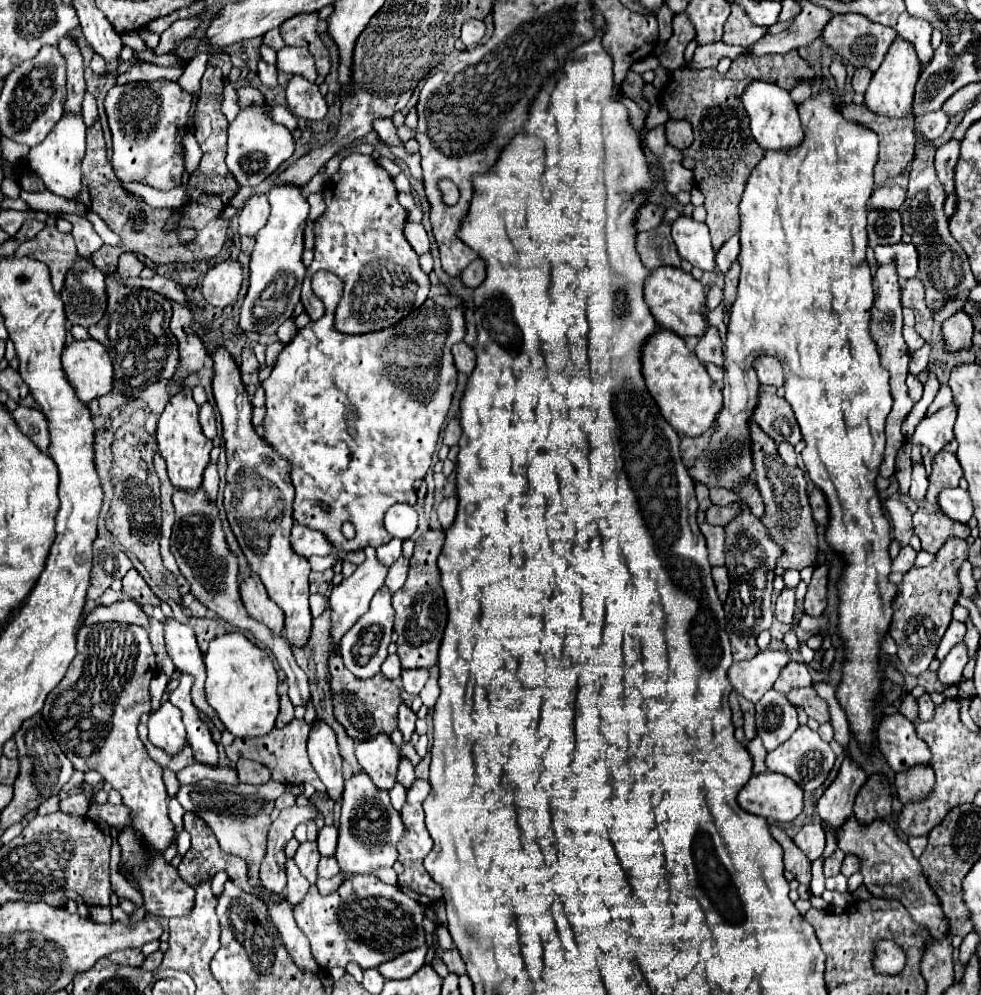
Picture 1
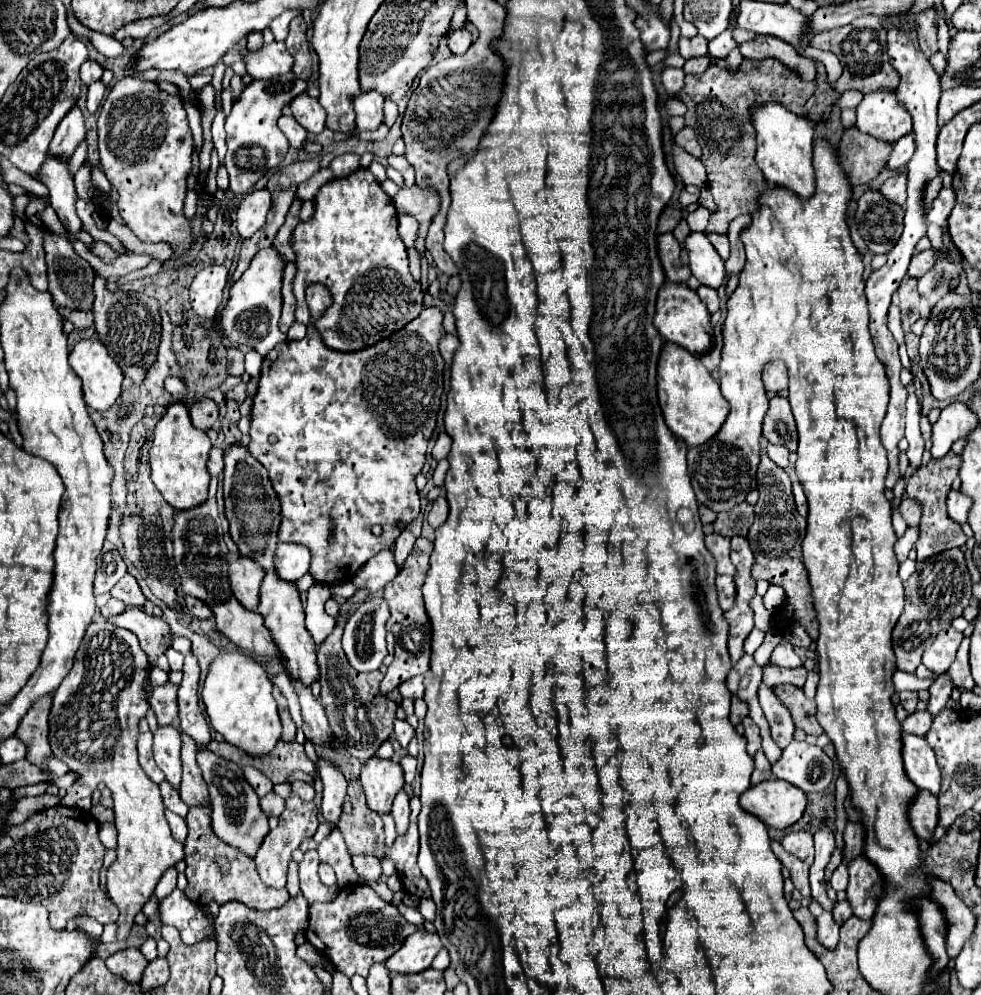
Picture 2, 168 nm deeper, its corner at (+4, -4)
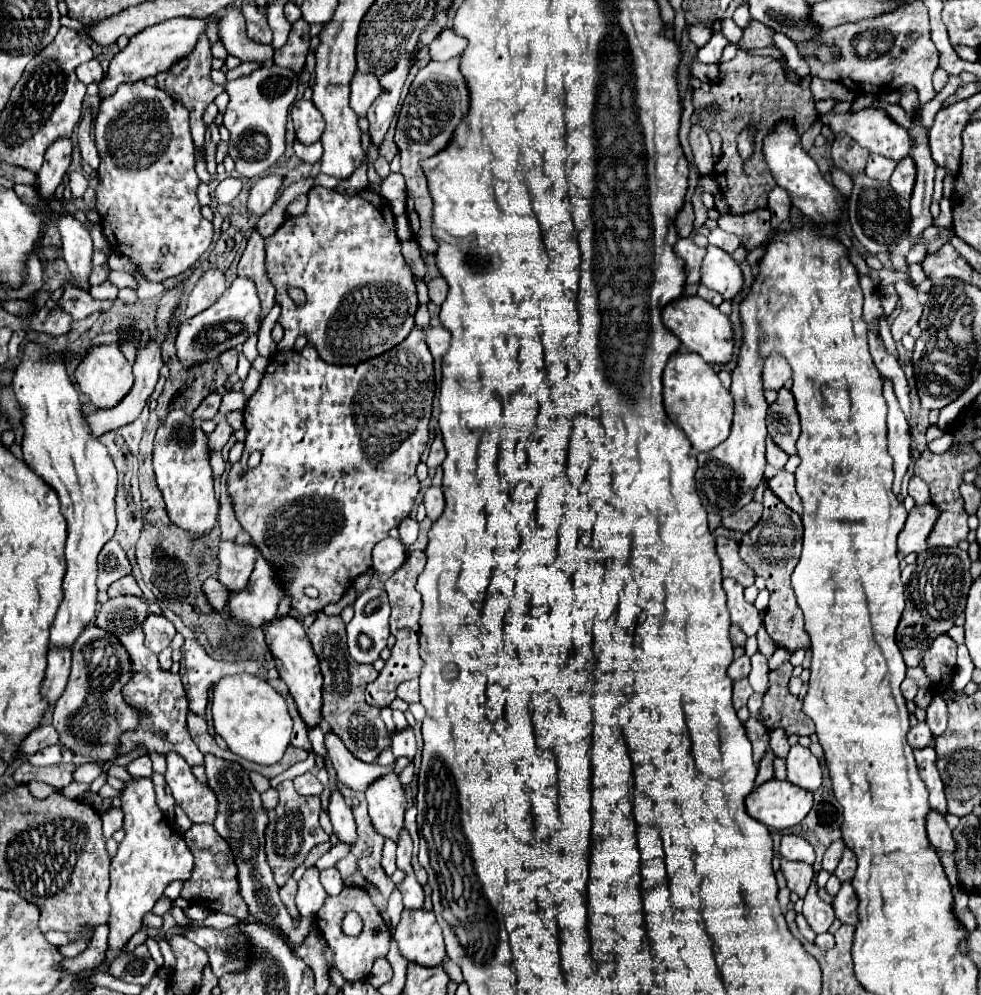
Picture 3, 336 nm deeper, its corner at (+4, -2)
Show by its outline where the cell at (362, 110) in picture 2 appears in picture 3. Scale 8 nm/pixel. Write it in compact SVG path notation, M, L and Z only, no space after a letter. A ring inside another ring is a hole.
M357 72L357 76L351 82L351 108L359 118L367 114L377 96L379 96L379 80L375 76Z

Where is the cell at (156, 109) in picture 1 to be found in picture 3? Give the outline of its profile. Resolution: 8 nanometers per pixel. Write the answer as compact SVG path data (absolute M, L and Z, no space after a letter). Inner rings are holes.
M145 82L119 84L115 94L101 100L95 116L95 146L99 150L99 186L97 186L97 210L101 214L101 228L113 252L125 254L141 272L153 280L177 276L189 270L199 256L209 248L213 240L213 224L199 212L195 190L199 178L195 174L195 146L189 130L187 108L171 100L167 92ZM161 248L167 248L163 254Z

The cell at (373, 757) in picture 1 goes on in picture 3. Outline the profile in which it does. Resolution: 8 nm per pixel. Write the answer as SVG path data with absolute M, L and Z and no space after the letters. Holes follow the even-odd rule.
M389 772L369 784L365 790L369 802L369 816L379 834L397 840L403 828L403 814L407 808L405 792L395 772Z

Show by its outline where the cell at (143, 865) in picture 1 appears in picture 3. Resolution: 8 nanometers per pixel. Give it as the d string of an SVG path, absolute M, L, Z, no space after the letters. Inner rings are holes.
M183 926L183 936L209 954L211 970L217 978L227 972L245 968L245 936L237 928L227 928L227 932L213 930L209 926Z

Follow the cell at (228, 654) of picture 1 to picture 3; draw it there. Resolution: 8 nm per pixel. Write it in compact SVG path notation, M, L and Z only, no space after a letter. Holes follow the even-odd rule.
M233 674L225 676L213 684L211 700L215 732L227 742L229 750L249 762L275 764L281 760L285 748L289 746L289 736L293 720L287 712L287 704L281 694L277 694L267 680L253 674Z

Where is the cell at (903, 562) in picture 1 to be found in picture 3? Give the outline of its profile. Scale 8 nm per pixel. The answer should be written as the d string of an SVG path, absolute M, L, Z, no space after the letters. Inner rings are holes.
M933 504L915 506L909 512L909 518L907 518L907 522L905 522L905 526L897 538L899 558L905 558L911 552L923 552L927 548L925 540L933 528L937 516L939 516L939 512Z

